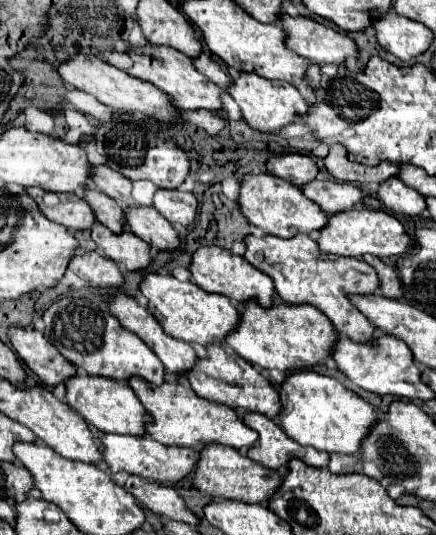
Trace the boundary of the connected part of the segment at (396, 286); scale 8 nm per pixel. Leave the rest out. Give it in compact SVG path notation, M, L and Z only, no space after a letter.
M366 255L364 257L366 263L370 263L376 271L378 271L378 279L380 279L380 293L388 299L402 299L404 297L404 289L402 289L402 281L400 281L400 275L394 267L390 267L388 263L384 263L382 259L376 259L376 257L370 257Z

